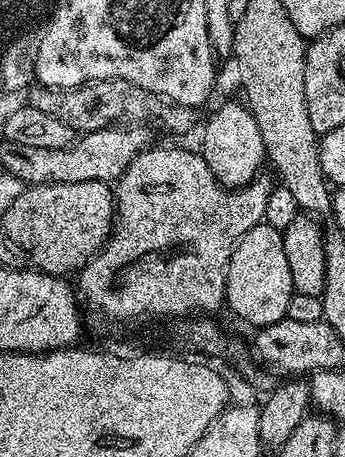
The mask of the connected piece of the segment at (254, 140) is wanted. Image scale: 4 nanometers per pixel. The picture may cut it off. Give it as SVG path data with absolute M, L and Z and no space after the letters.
M242 102L239 103L223 103L211 116L202 124L203 127L203 147L201 146L201 154L203 160L209 165L209 169L213 173L213 177L217 177L217 181L223 187L244 187L246 183L252 183L260 174L259 166L265 163L266 149L262 144L261 132L257 127L257 121L249 107Z

